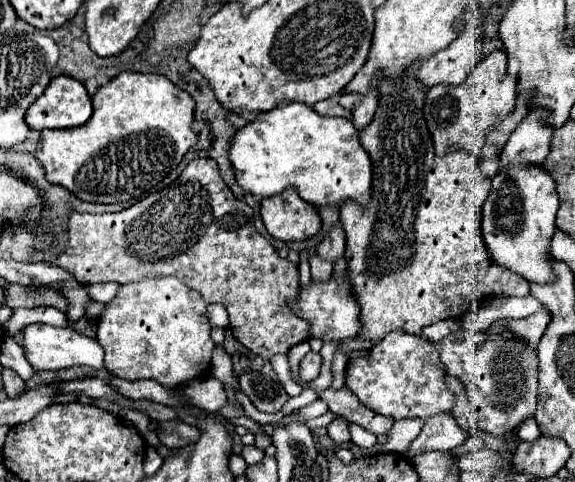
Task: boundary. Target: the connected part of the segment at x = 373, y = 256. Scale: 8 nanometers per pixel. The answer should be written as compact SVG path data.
M409 71L403 77L379 81L381 105L371 125L359 133L361 145L367 149L373 163L371 203L361 207L355 205L355 201L345 201L339 217L347 235L345 257L349 263L349 277L361 305L361 339L381 341L395 329L421 335L423 327L441 319L465 317L495 293L511 297L529 295L529 283L509 269L495 267L485 251L481 235L481 209L485 197L489 195L491 179L477 173L477 161L465 151L455 153L455 149L451 149L445 157L435 155L423 117L425 93L421 91L421 85L413 81L413 75L415 73Z

